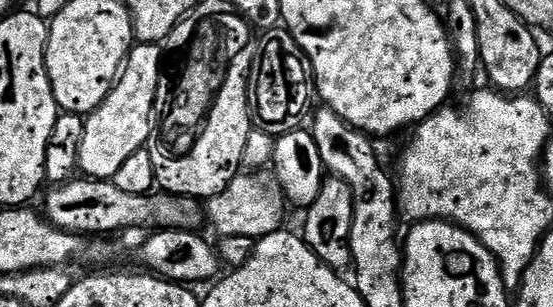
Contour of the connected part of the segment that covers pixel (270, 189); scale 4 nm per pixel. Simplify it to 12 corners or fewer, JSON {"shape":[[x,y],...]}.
{"shape":[[272,170],[240,173],[208,200],[218,236],[280,227],[287,208]]}

